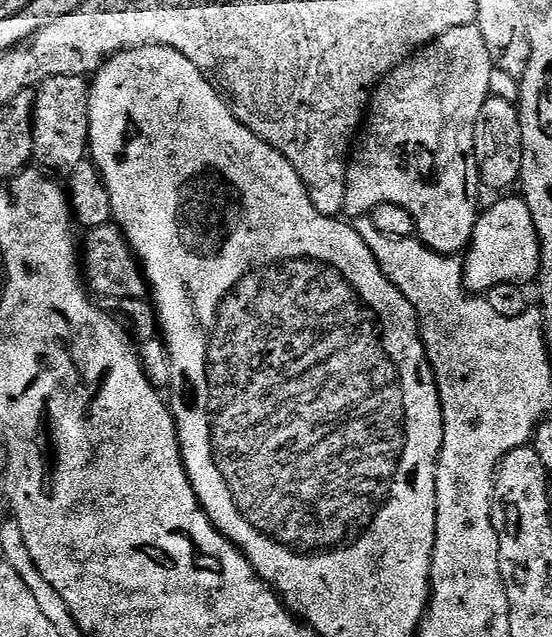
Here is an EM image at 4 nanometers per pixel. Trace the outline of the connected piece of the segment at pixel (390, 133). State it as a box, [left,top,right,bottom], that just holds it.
[344,23,494,255]

